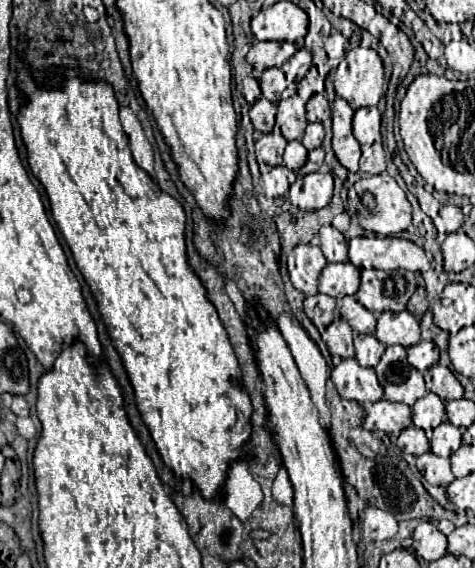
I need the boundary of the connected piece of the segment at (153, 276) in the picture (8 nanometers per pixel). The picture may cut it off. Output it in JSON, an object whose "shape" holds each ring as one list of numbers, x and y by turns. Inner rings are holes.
{"shape":[[17,64,17,68,19,68,19,86,27,96,27,102,21,108,21,112,17,116,17,122,21,124,21,136,23,136,23,142,27,146,29,168,31,168,33,176,39,178,39,182,43,184,45,192,49,196,49,202,51,202,53,218,55,218,65,242,69,244,69,248,73,252,73,258,75,258,75,264,77,264,79,272,83,274,85,282,89,284,89,288,91,288,91,292,93,292,93,296,99,304,99,312,101,312,101,316,107,324,107,330,111,334,111,340,113,340,117,352,123,358,123,366,125,366,125,370,129,374,129,380,131,380,131,386,135,390,135,400,137,400,137,408,141,412,141,418,147,424,165,466,179,480,191,480,193,486,199,490,199,494,205,500,215,500,215,498,223,496,227,470,231,468,231,464,237,462,237,460,247,460,247,452,243,452,243,444,247,444,247,436,251,436,251,412,253,412,253,408,251,408,249,394,241,386,241,370,239,370,235,352,229,344,227,332,225,332,223,324,219,322,215,306,207,298,207,290,205,290,201,278,189,266,187,246,185,246,185,222,187,222,185,210,175,198,165,194,157,186,157,182,153,182,147,176,145,170,141,170,133,162,131,150,129,150,129,140,127,140,127,136,123,132,123,126,121,126,121,120,119,120,119,104,117,104,117,98,113,96,113,88,107,82,89,82,89,80,81,78,79,70,67,70,65,72,67,80,63,82,61,90,57,90,57,92,55,90,39,90,39,88,35,88,33,80,29,78,25,66]]}

